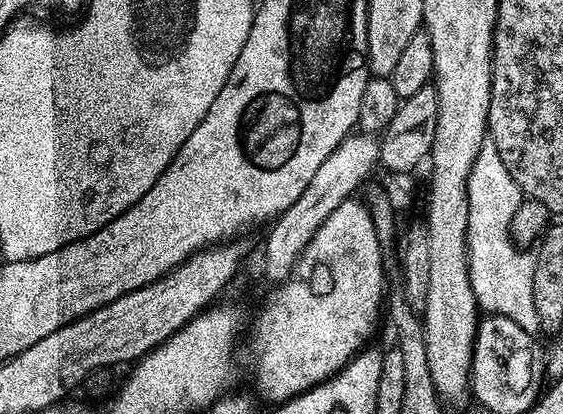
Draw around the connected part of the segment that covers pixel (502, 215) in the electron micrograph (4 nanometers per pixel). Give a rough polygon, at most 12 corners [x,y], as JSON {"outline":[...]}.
{"outline":[[495,144],[467,184],[478,307],[536,335],[536,257],[511,220],[523,195]]}

